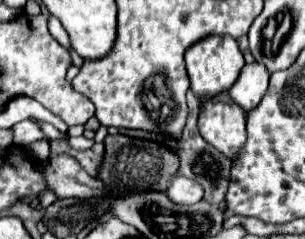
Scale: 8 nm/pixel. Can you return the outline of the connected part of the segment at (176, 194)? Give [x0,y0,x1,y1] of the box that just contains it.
[165,176,203,204]

